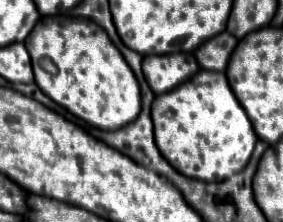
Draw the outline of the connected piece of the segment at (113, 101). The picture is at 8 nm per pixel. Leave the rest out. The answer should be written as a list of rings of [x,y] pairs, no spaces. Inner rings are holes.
[[[42,17],[36,23],[36,29],[32,29],[32,33],[24,41],[24,45],[32,57],[32,67],[34,67],[34,77],[36,77],[38,87],[52,101],[66,107],[72,115],[84,119],[86,123],[90,123],[102,131],[116,131],[116,129],[122,129],[122,127],[130,125],[132,121],[136,121],[136,117],[140,115],[140,109],[142,109],[140,85],[138,85],[136,75],[128,67],[126,59],[122,57],[122,53],[114,47],[110,37],[106,35],[106,31],[88,19],[82,19],[82,21],[54,21],[54,19],[58,19],[58,17]],[[46,57],[50,61],[54,61],[54,65],[58,67],[56,75],[50,75],[48,71],[42,69],[40,61]]]

